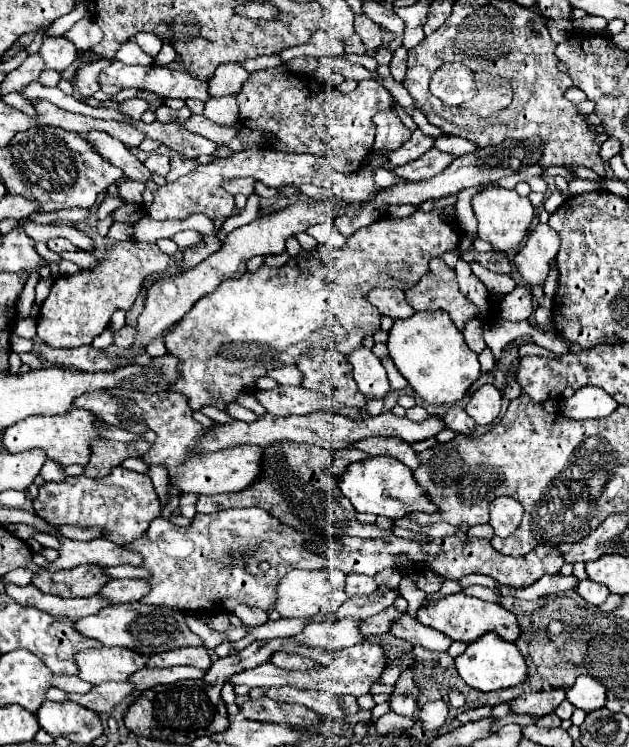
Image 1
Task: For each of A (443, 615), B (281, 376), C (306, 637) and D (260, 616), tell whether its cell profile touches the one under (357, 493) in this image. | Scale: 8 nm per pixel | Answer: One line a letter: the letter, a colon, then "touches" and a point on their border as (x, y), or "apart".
A: apart
B: apart
C: apart
D: apart

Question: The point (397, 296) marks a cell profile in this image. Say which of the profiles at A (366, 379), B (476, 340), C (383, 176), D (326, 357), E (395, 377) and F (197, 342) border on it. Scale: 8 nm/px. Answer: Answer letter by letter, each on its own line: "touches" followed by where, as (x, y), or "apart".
A: apart
B: apart
C: apart
D: apart
E: apart
F: touches (384, 288)

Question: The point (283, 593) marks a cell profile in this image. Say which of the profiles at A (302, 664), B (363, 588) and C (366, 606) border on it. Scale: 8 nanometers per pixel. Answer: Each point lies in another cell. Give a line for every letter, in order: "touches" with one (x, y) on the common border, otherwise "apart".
A: apart
B: touches (345, 586)
C: touches (341, 604)

